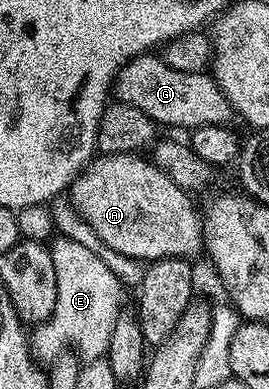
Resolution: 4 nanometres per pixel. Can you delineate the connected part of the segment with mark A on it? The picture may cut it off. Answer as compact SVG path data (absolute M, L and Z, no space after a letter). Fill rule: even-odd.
M99 154L97 158L91 162L90 166L70 184L68 188L69 202L73 203L74 210L84 220L88 221L88 225L92 225L92 233L96 233L96 237L100 237L103 247L108 249L116 249L118 255L123 255L129 259L139 261L153 261L155 259L184 259L189 260L190 255L194 255L197 251L201 252L204 247L204 236L202 234L203 216L194 208L191 192L180 189L180 185L176 185L176 181L172 181L172 177L165 175L160 168L155 165L149 158L143 157L141 154L133 155L104 155Z

